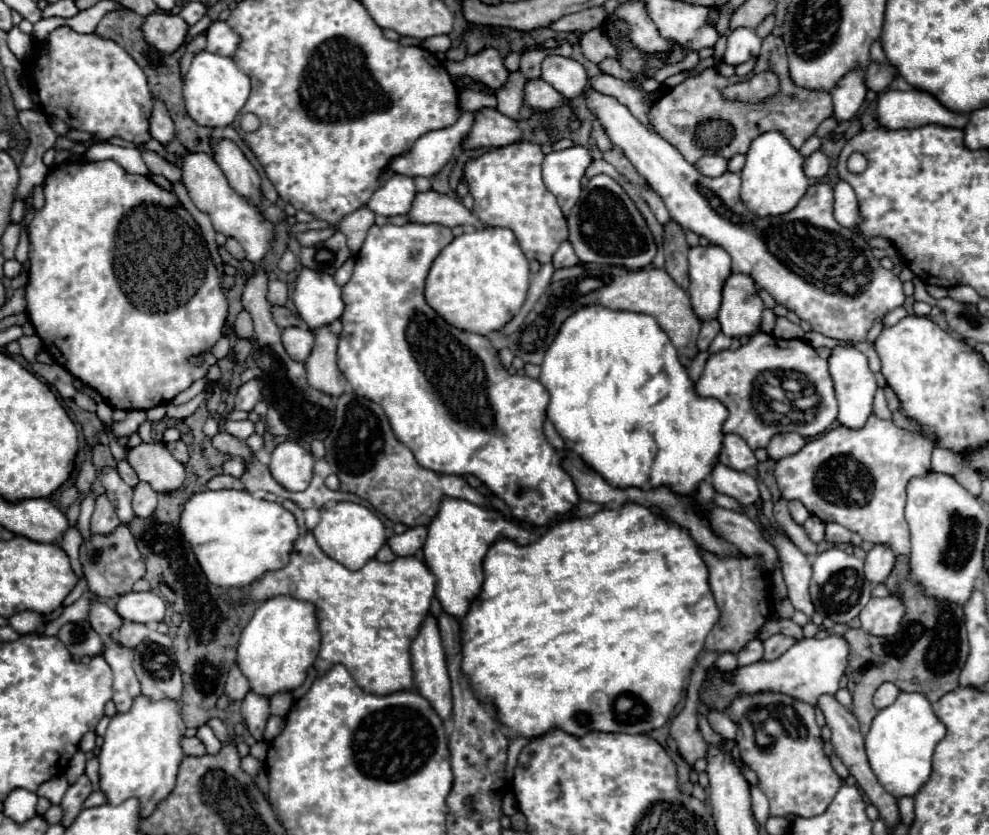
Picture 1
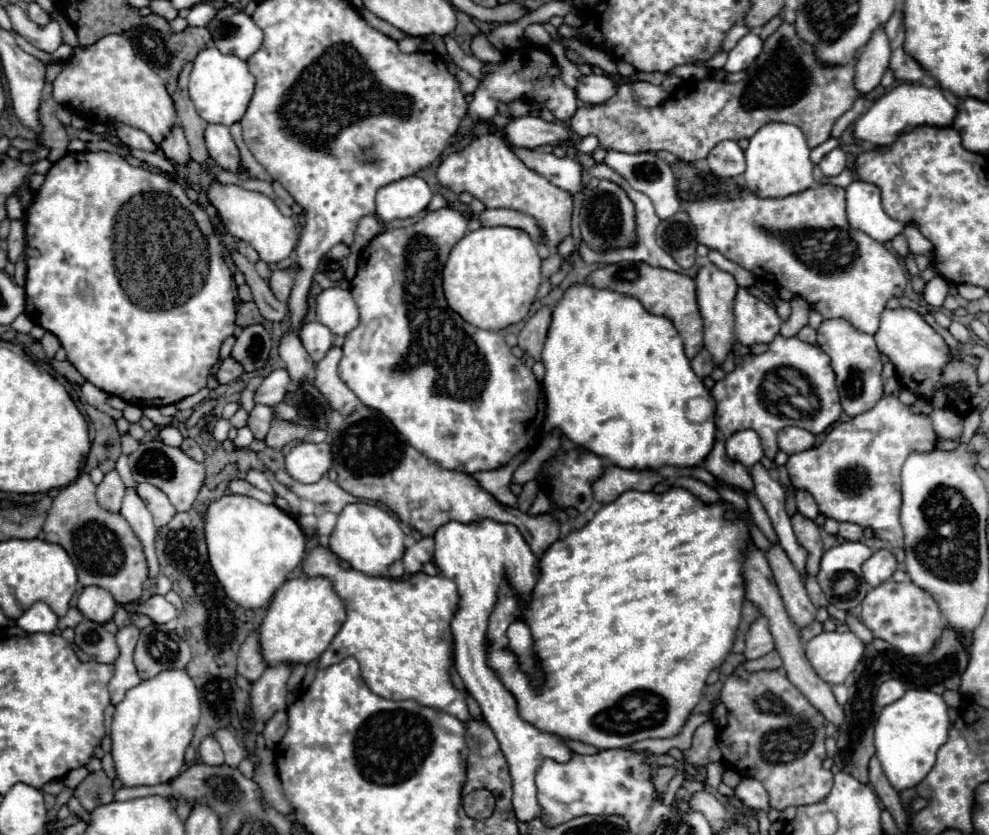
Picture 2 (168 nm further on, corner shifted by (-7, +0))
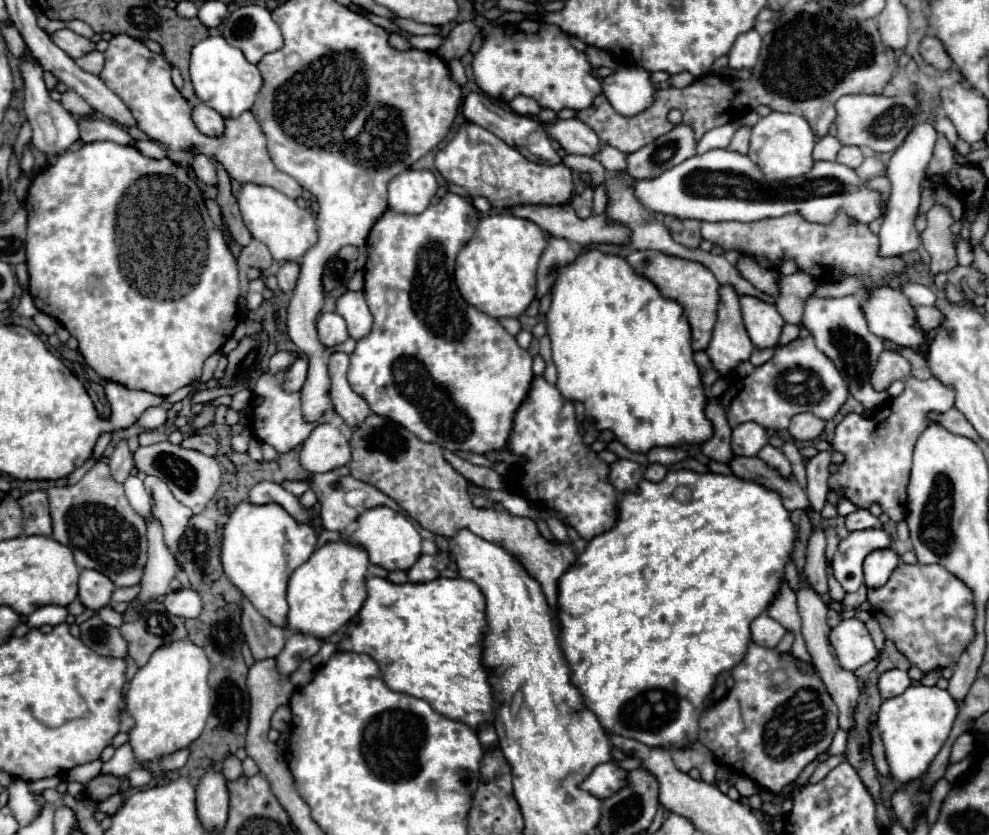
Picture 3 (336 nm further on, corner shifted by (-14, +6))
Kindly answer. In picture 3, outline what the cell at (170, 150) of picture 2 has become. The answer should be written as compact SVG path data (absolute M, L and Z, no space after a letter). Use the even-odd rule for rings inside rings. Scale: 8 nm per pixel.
M197 154L197 156L193 158L193 162L191 162L191 168L193 168L195 176L197 176L203 184L209 184L209 186L217 184L217 168L215 168L215 164L213 164L207 156Z

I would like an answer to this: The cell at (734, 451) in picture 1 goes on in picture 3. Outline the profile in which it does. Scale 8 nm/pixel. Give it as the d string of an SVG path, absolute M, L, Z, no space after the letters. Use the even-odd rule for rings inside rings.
M745 422L733 428L731 448L737 456L757 456L757 452L769 442L769 436L763 426L755 422Z

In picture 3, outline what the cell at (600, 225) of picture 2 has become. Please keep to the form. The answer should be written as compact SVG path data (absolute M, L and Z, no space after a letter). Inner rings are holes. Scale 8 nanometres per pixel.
M595 188L595 194L593 194L593 212L595 214L605 212L605 206L607 206L607 192L605 192L605 188Z

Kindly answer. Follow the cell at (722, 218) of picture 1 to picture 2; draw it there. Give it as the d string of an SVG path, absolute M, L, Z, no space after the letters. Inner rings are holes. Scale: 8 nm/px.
M682 158L674 160L670 168L676 176L676 190L690 192L692 196L700 198L700 200L682 200L682 210L688 212L690 222L696 228L696 240L700 244L718 250L728 260L752 272L758 280L762 278L772 280L780 288L790 290L794 296L804 298L808 306L816 310L824 320L844 318L856 330L874 336L878 332L880 314L884 312L888 300L902 296L908 284L904 264L884 244L876 242L874 238L870 238L860 230L854 230L848 224L844 188L822 184L822 186L812 186L798 196L762 200L754 196L750 190L746 190L744 186L740 186L736 180L704 174L704 170L684 162Z

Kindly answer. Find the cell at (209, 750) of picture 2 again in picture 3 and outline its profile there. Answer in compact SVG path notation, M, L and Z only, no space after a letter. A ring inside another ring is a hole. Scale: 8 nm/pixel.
M229 756L225 762L223 762L223 774L227 780L237 780L239 776L243 776L243 770L241 770L241 760L237 756Z

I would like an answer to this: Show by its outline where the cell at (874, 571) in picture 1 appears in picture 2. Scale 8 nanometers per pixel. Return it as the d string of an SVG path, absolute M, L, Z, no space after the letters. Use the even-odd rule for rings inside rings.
M876 550L862 566L862 572L864 572L864 580L870 584L870 586L880 586L882 582L890 580L894 570L896 570L896 558L890 550Z

